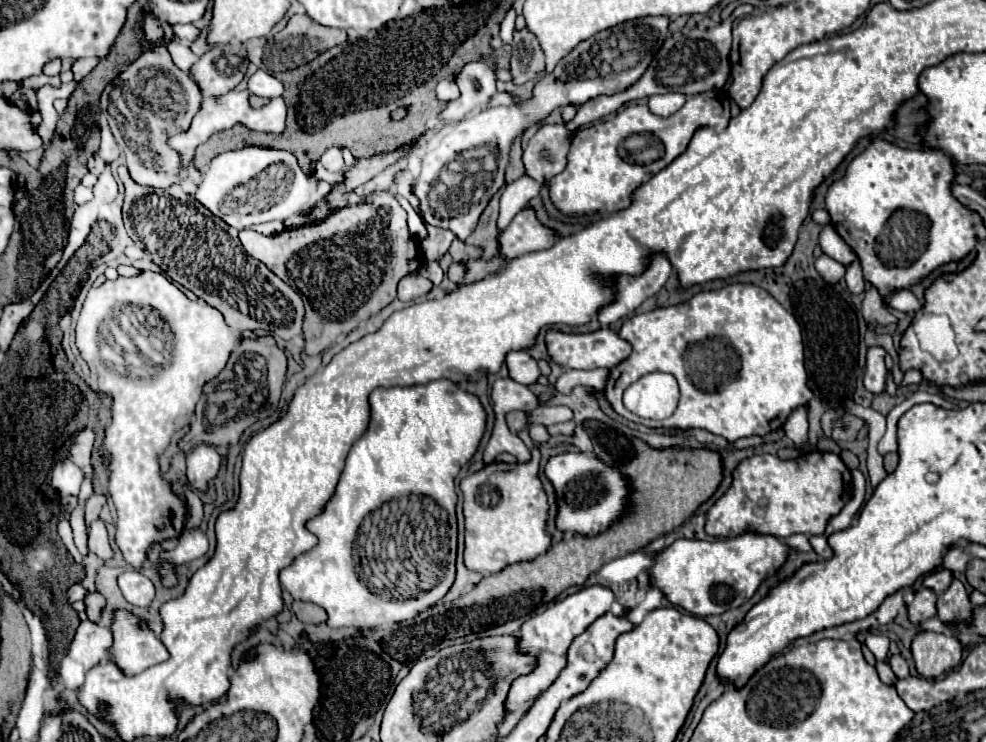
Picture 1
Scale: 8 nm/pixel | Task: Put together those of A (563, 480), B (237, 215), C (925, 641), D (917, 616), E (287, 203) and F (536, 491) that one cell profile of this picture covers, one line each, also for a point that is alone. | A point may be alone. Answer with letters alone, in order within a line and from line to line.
A
B E
C
D
F

